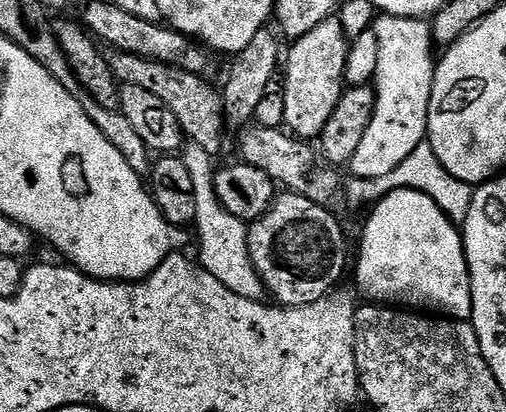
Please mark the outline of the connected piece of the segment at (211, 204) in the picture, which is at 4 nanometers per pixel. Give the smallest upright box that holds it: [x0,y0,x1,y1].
[181,141,269,302]

